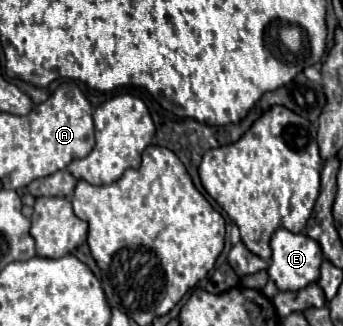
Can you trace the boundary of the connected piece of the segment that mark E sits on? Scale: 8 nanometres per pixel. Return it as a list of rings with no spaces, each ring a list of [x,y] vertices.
[[[280,227],[272,235],[270,245],[272,245],[272,263],[270,263],[268,275],[278,285],[280,291],[300,291],[306,285],[318,281],[318,277],[320,277],[320,263],[324,259],[318,241],[310,239],[304,233],[292,233],[292,231]]]

